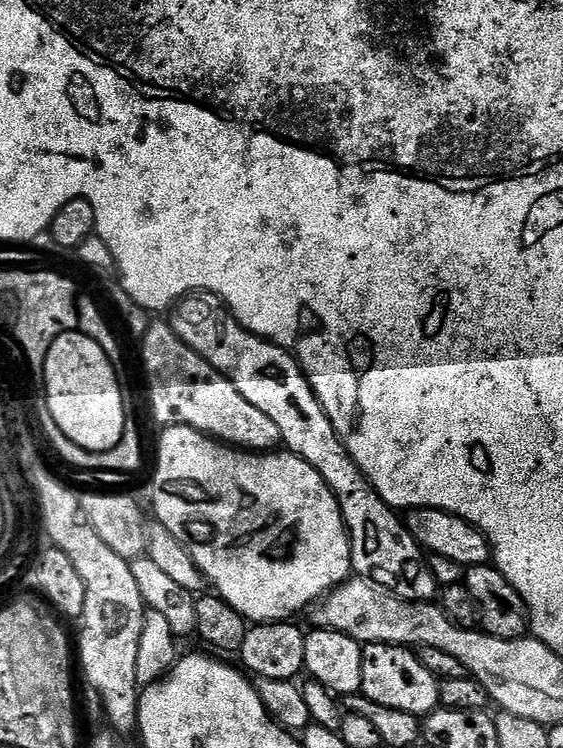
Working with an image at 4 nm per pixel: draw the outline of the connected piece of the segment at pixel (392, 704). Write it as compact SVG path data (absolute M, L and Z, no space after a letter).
M365 644L363 650L360 692L364 697L390 710L406 710L421 718L436 711L440 704L440 681L422 666L415 651L398 644Z

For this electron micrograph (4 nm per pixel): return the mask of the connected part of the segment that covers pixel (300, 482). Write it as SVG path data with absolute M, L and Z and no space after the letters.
M181 424L165 427L161 432L164 433L161 434L160 445L156 448L156 473L152 476L152 508L156 511L155 519L162 526L166 526L166 530L170 530L170 534L174 534L178 542L182 542L190 558L194 558L205 581L210 582L211 587L212 584L216 587L213 588L215 595L224 599L238 614L242 614L245 620L252 624L291 621L304 607L307 609L323 600L332 589L337 588L339 584L344 583L353 575L352 547L348 537L348 528L344 525L342 518L342 510L330 486L326 486L322 474L318 474L318 470L314 470L310 462L298 458L287 450L269 450L261 454L234 448L206 435L205 432L199 432Z

